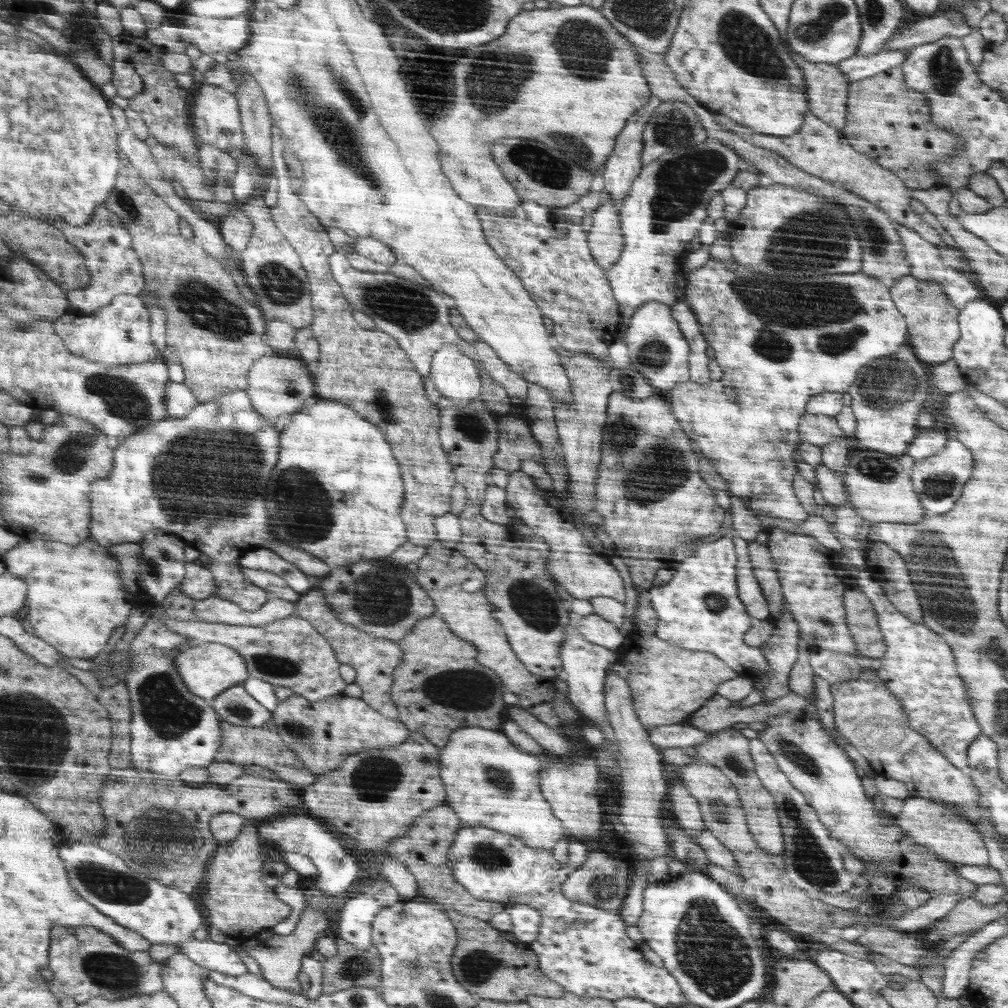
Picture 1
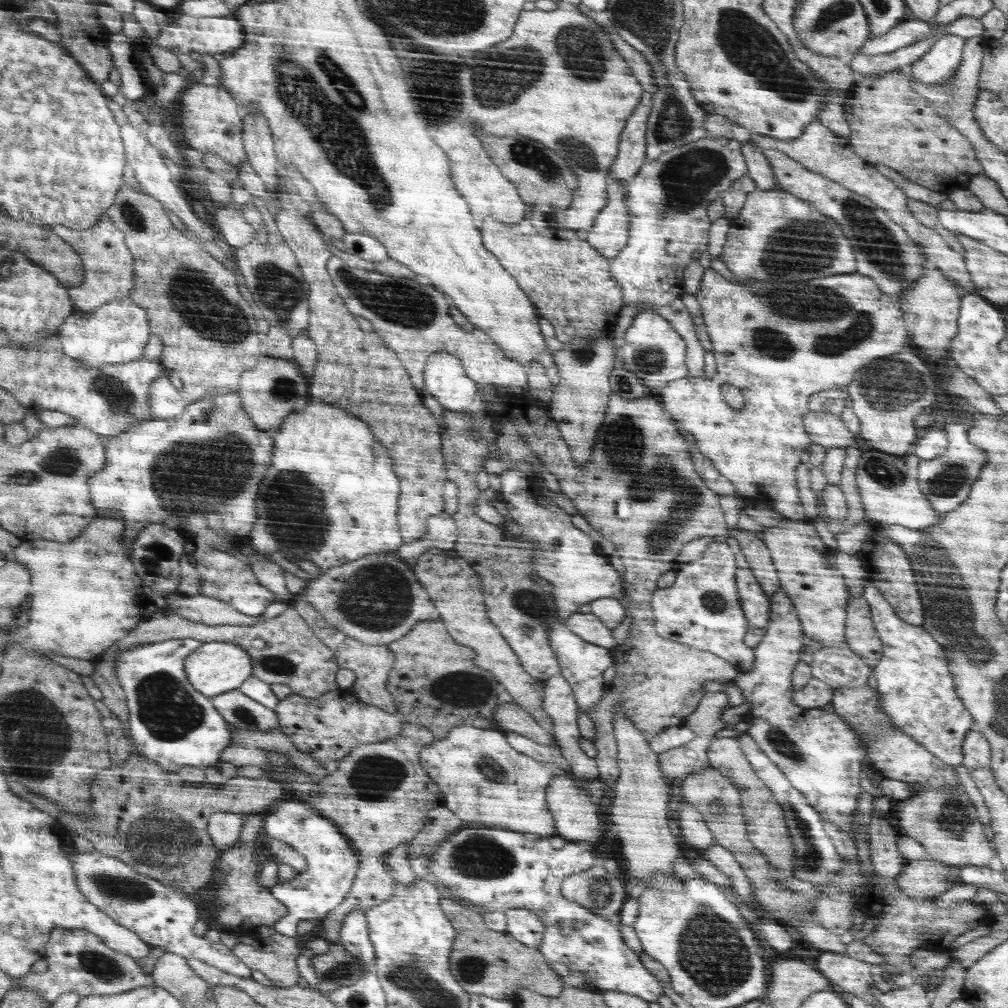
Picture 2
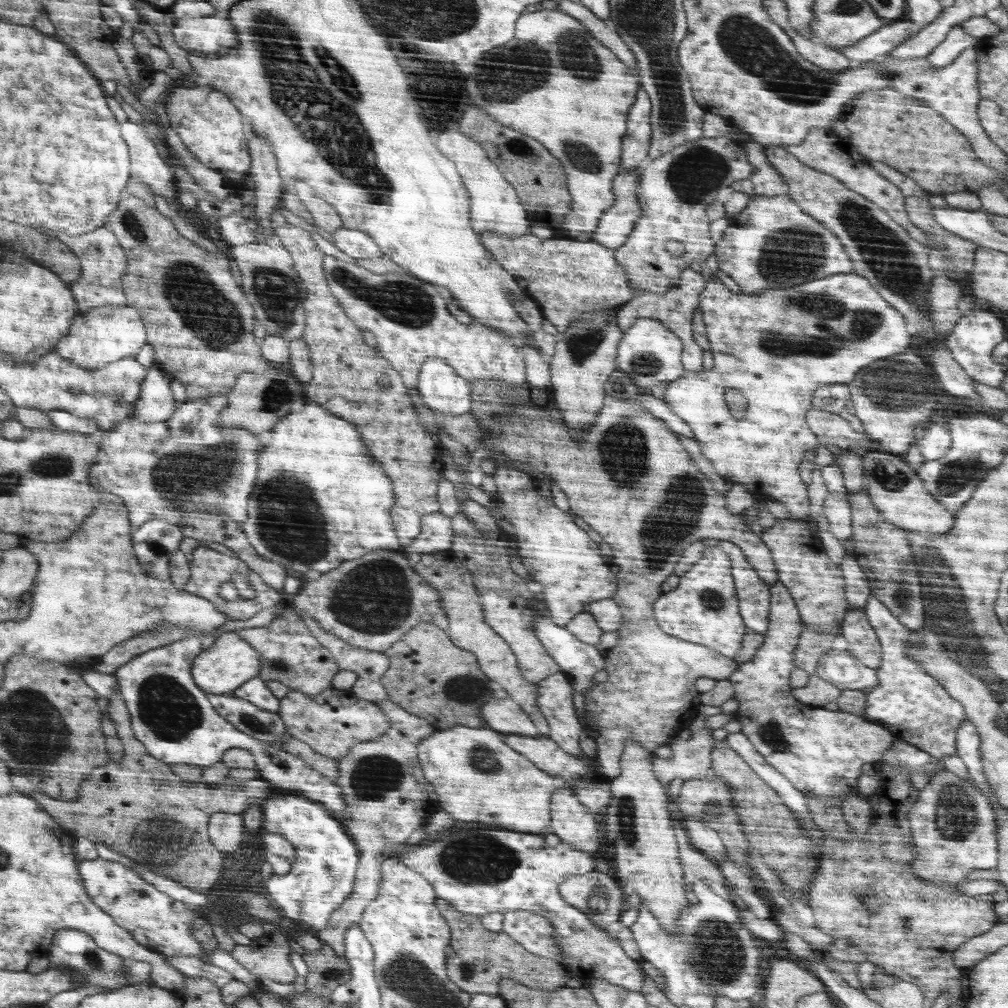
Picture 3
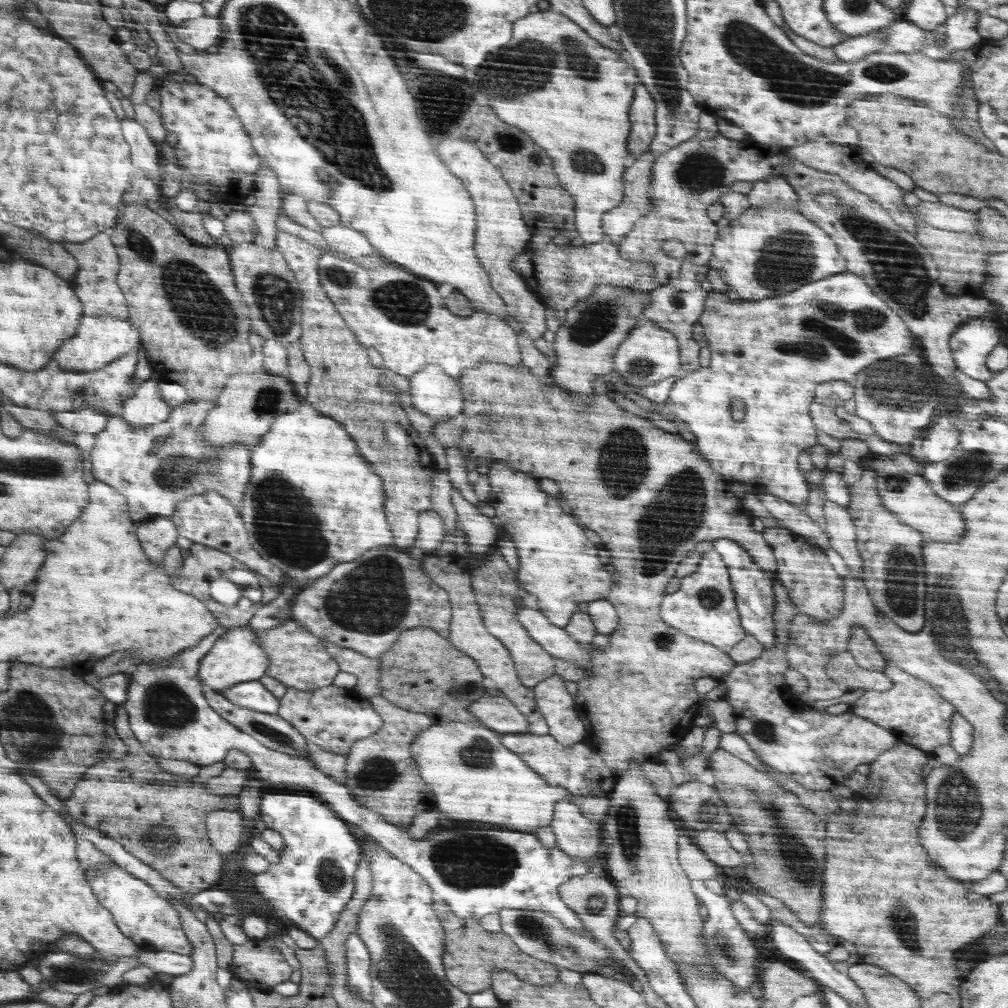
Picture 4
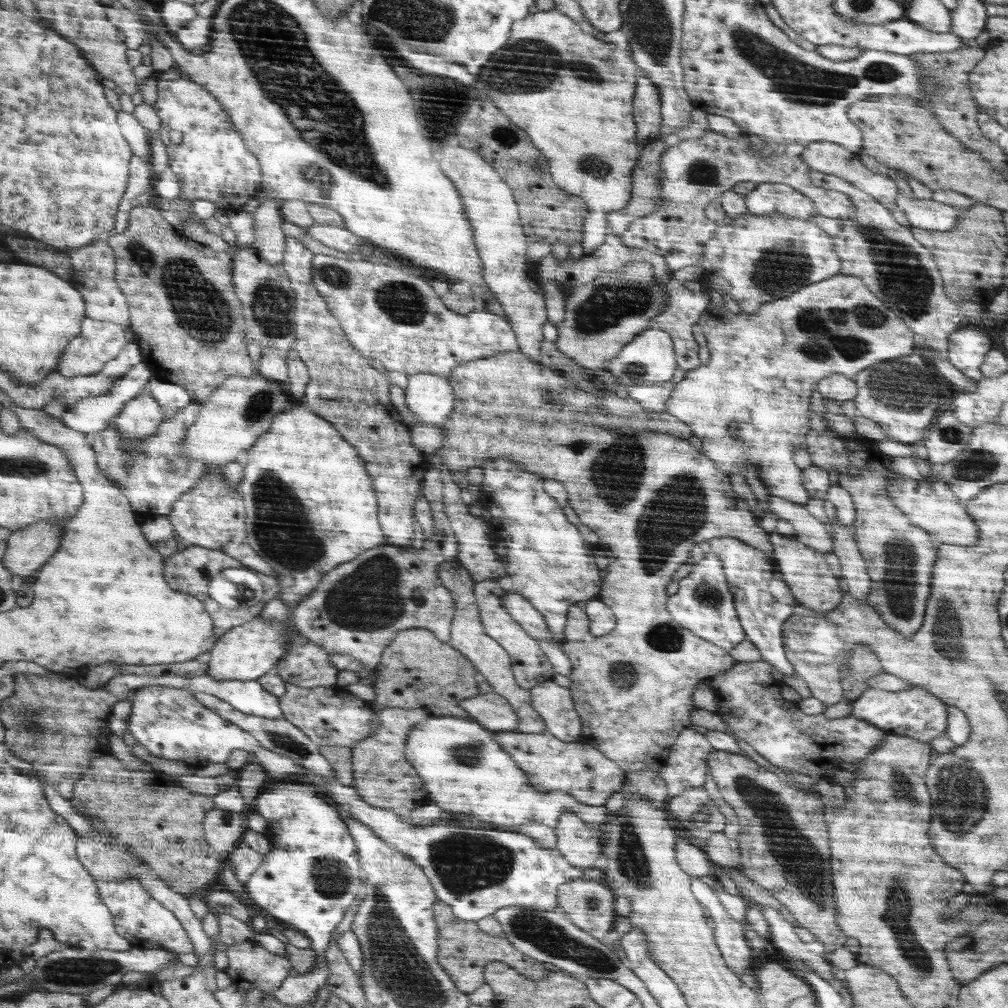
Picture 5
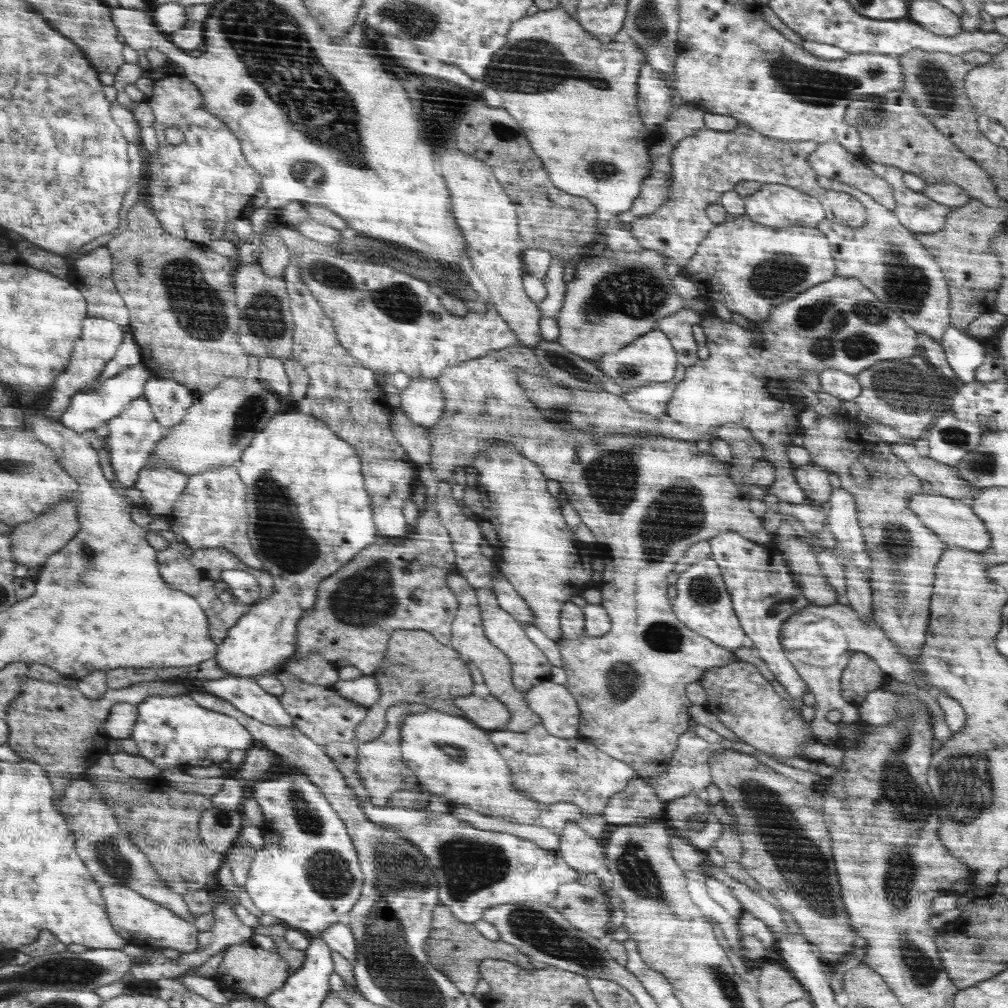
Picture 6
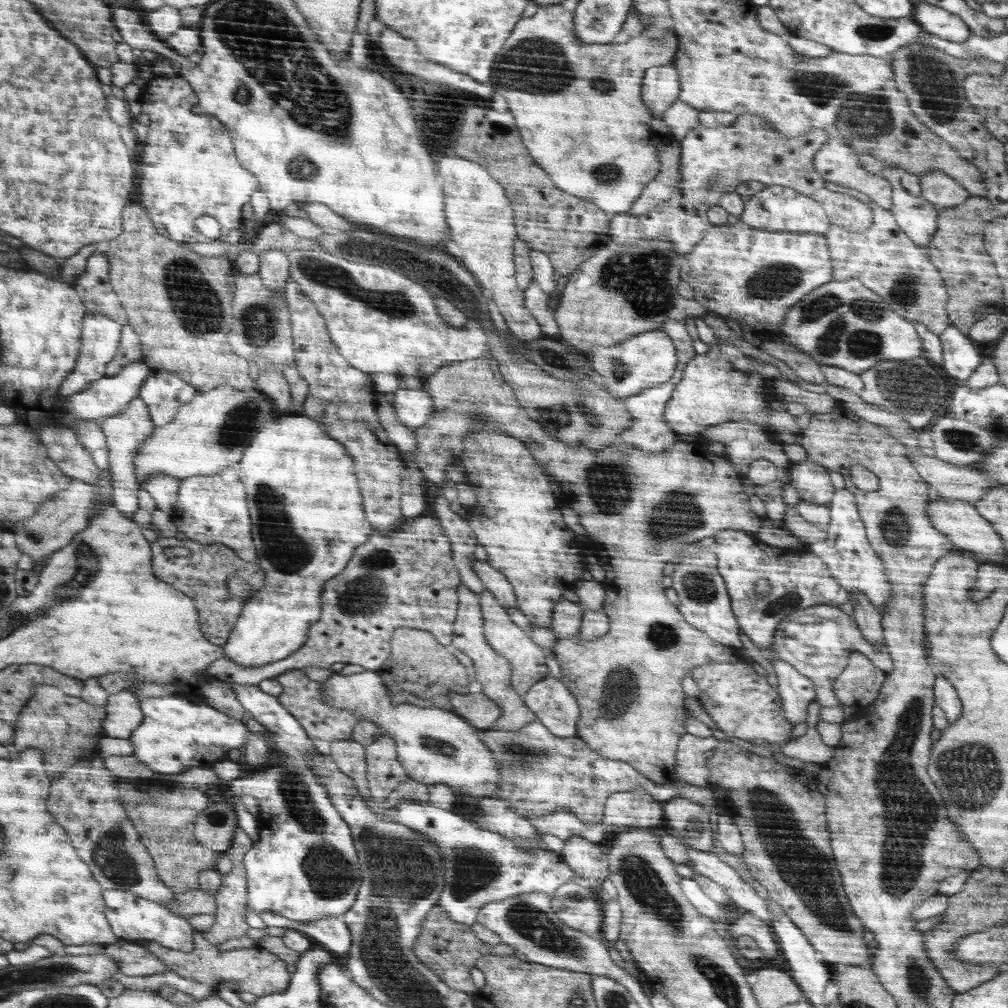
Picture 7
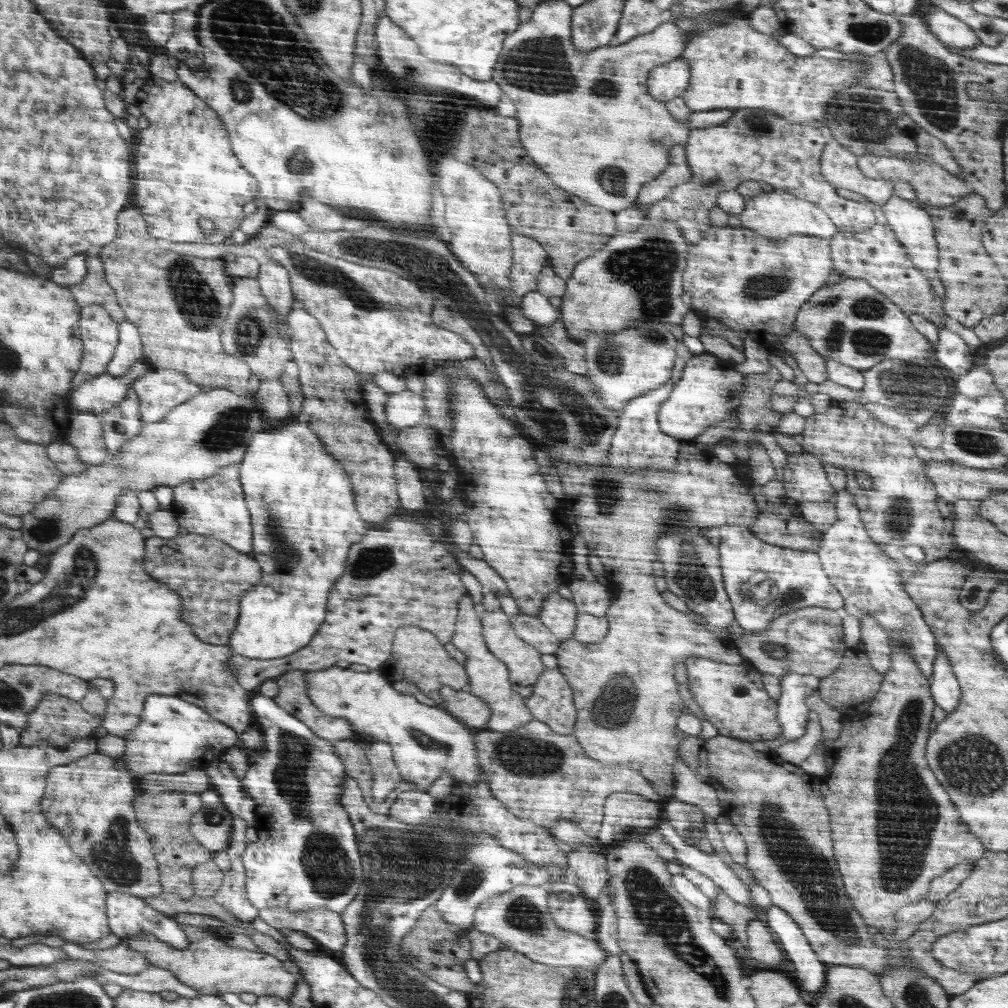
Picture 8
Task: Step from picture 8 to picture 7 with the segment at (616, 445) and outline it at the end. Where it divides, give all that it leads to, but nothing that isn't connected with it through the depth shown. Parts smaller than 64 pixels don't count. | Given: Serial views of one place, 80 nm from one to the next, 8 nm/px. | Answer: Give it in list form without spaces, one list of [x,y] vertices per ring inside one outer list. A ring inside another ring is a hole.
[[[679,362],[675,369],[675,374],[670,381],[662,384],[643,389],[642,392],[632,395],[632,398],[628,397],[624,400],[626,404],[626,410],[634,416],[634,426],[627,428],[625,432],[619,434],[620,438],[617,438],[616,443],[628,443],[632,446],[638,446],[640,450],[652,450],[652,452],[662,452],[666,448],[671,448],[679,439],[675,434],[670,432],[670,428],[666,426],[667,422],[664,422],[664,408],[666,402],[670,400],[670,397],[674,396],[675,386],[683,378],[683,370],[686,368],[684,362]]]

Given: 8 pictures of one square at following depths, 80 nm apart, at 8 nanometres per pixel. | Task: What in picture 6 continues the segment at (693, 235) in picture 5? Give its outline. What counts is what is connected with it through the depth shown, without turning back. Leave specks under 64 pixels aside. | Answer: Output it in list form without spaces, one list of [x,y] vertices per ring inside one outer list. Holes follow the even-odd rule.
[[[740,122],[736,130],[716,131],[700,129],[698,132],[684,138],[676,144],[671,158],[671,180],[668,188],[667,200],[655,213],[634,219],[631,222],[631,233],[637,238],[639,245],[646,250],[653,250],[660,255],[673,260],[682,268],[695,256],[699,242],[702,242],[708,233],[715,227],[714,222],[708,220],[708,216],[702,216],[708,204],[718,204],[724,193],[732,191],[742,181],[754,180],[762,184],[785,184],[796,187],[812,198],[819,199],[823,205],[827,220],[844,223],[846,226],[858,228],[867,222],[867,210],[864,205],[848,193],[829,191],[818,183],[818,174],[810,165],[810,155],[819,148],[816,141],[780,141],[760,134],[745,122]]]

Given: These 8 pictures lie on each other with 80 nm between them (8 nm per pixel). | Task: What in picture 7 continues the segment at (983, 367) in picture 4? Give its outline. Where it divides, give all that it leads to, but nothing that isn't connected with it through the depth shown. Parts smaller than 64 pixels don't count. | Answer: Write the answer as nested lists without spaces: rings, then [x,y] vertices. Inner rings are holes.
[[[950,324],[939,336],[943,348],[943,367],[950,376],[958,380],[967,380],[980,366],[980,354],[976,346],[963,332]]]

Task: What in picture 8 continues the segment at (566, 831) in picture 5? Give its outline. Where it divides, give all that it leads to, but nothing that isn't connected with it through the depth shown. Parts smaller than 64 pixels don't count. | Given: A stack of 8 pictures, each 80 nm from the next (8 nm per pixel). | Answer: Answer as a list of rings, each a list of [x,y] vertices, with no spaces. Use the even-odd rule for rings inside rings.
[[[578,845],[567,853],[569,874],[580,886],[584,896],[594,903],[611,874],[606,872],[606,856],[594,846]]]

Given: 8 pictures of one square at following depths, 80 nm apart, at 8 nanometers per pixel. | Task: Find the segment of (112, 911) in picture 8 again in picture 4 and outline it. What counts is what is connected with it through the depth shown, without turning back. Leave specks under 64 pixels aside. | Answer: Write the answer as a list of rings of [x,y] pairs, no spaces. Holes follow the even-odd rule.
[[[125,868],[88,869],[87,877],[99,895],[100,902],[114,914],[116,922],[128,938],[132,938],[144,951],[170,950],[191,956],[194,945],[183,929],[183,919],[176,905],[164,894],[156,892],[148,882],[128,872]]]

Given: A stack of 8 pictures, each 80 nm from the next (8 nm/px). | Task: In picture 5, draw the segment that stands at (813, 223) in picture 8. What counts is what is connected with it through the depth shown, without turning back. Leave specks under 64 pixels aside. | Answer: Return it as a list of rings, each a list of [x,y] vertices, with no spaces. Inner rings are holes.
[[[757,183],[757,187],[745,195],[748,212],[755,215],[786,215],[810,219],[817,208],[807,195],[784,183]]]

